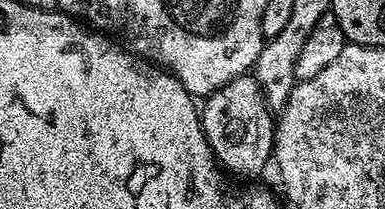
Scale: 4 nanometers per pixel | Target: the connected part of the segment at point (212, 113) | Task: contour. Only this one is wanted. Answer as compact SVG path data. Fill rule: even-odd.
M253 73L235 77L227 81L227 85L204 96L199 114L201 128L211 145L213 156L230 176L257 175L268 163L270 166L273 159L275 119Z

